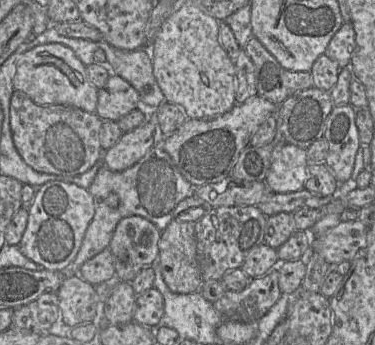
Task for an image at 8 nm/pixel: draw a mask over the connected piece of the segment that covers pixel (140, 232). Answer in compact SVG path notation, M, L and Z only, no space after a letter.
M138 215L119 221L108 247L119 280L129 282L143 267L151 265L159 255L161 233L152 222Z

